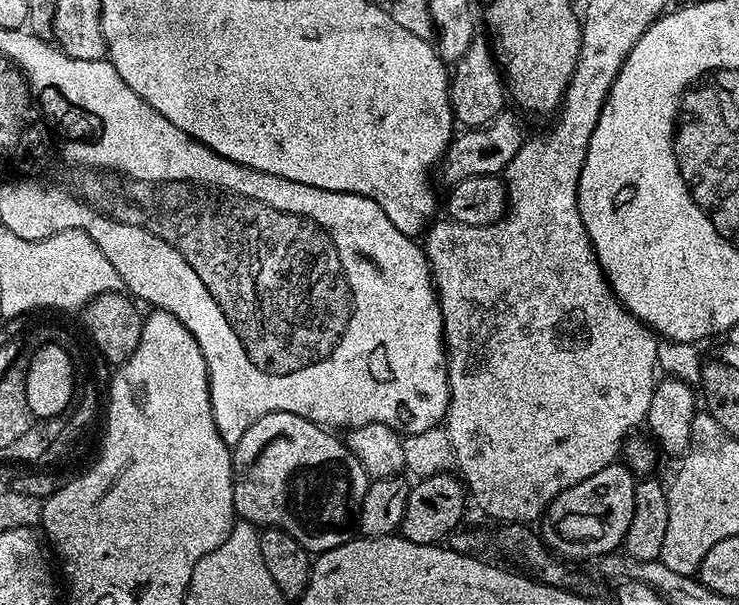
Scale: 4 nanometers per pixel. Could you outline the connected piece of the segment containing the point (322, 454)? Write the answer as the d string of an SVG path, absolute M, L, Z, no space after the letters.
M268 412L258 418L232 448L232 497L236 516L261 529L280 528L309 554L319 554L345 544L350 536L344 531L351 520L353 523L353 513L359 509L362 498L366 498L370 477L347 443L336 436L339 435L298 414Z

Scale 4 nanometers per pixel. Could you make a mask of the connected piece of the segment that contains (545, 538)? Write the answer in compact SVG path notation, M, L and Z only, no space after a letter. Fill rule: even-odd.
M613 462L598 470L598 474L590 474L590 478L558 494L558 498L550 502L548 511L538 521L538 536L545 549L568 562L615 553L623 545L626 530L630 528L630 518L634 516L634 490L637 483L631 468Z

